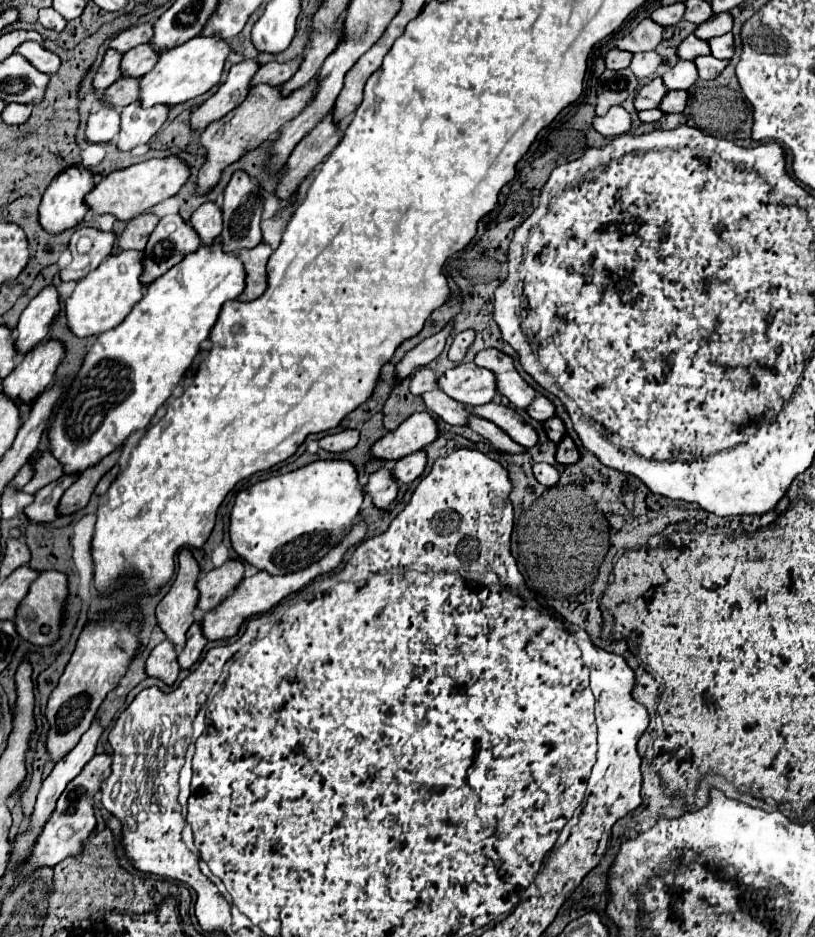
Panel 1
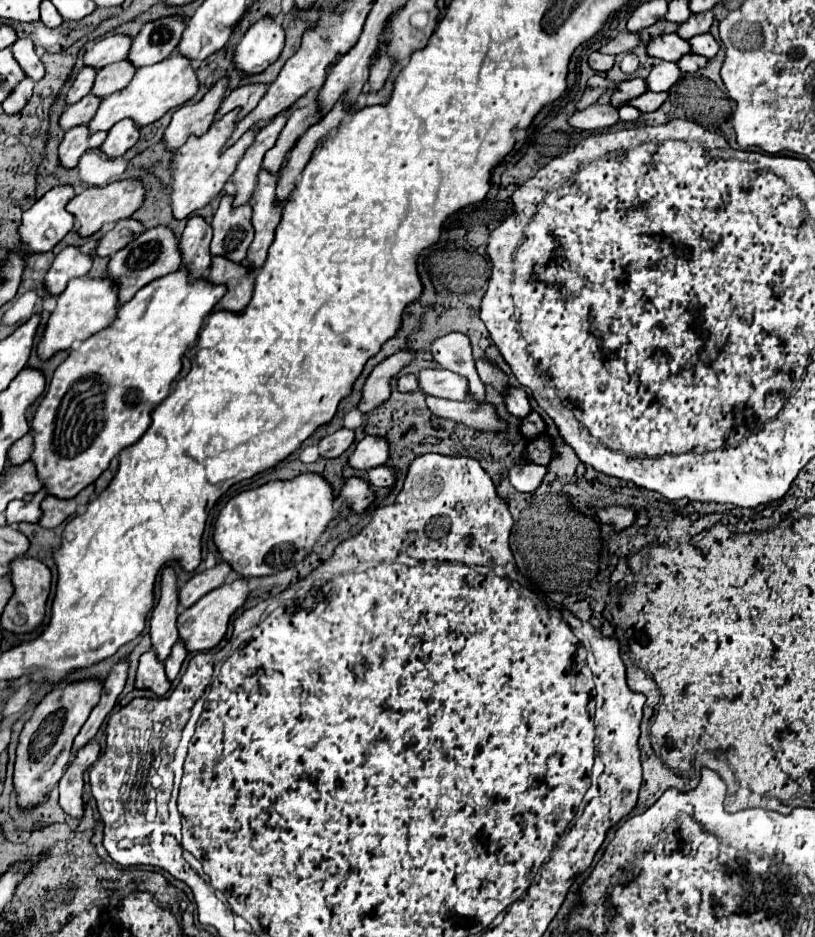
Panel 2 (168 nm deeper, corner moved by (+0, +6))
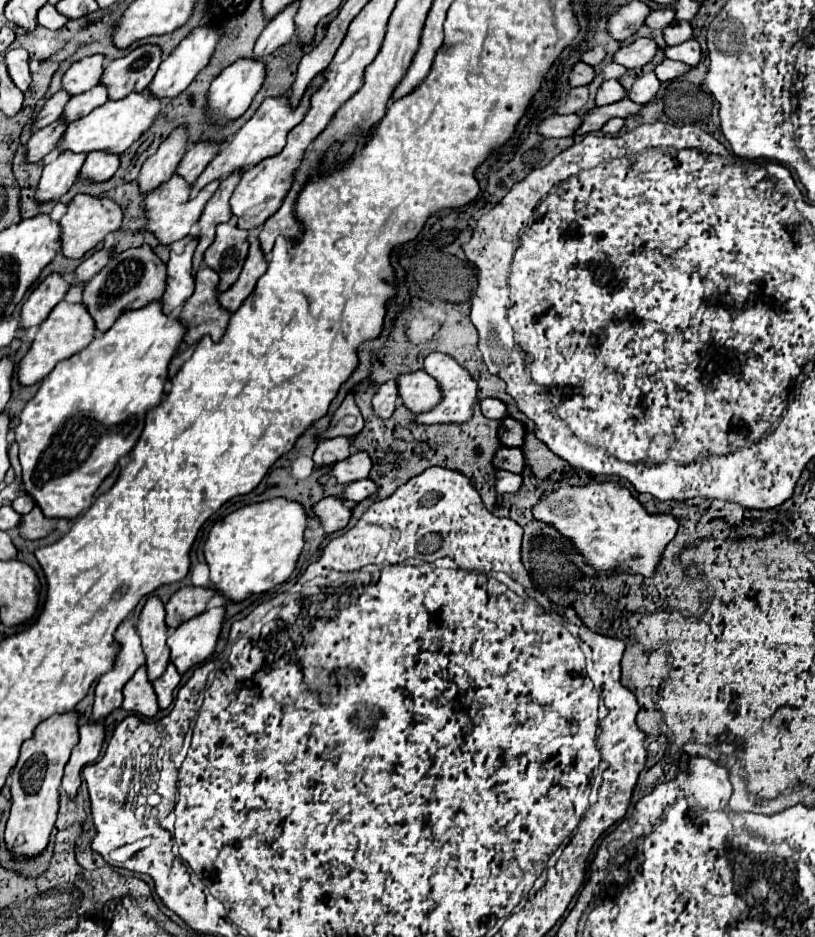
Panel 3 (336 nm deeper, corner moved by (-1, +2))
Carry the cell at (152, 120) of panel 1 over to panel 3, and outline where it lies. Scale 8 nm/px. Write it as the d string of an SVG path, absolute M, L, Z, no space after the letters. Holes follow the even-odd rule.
M96 151L86 155L86 161L78 173L80 181L102 183L108 181L118 169L118 155L98 155Z

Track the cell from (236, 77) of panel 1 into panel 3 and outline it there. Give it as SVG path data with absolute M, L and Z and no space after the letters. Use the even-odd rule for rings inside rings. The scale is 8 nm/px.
M178 127L178 131L174 131L174 135L166 139L162 147L144 161L138 175L140 193L142 195L152 193L156 187L168 181L174 175L184 153L186 153L186 131Z

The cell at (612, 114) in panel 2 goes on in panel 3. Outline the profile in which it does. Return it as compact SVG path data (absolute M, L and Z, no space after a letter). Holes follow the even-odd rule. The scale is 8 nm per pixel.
M550 115L548 119L540 121L538 135L546 137L546 139L570 137L570 135L574 135L574 127L578 127L578 123L580 123L578 115Z

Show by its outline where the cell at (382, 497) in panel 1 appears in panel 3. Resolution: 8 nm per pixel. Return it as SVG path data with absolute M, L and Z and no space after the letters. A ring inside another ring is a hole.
M324 497L312 507L312 511L320 519L320 527L324 529L324 535L344 529L350 519L350 507L346 507L344 501L338 497Z

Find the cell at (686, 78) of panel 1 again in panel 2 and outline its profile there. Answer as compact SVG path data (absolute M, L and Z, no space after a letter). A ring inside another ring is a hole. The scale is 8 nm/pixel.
M663 61L659 63L647 77L649 91L669 91L673 83L681 79L681 69L675 61Z

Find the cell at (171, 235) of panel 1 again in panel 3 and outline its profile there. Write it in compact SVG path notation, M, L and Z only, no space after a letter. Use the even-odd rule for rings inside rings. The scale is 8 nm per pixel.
M148 245L128 249L118 257L110 259L110 263L92 279L92 283L86 283L82 293L82 305L94 319L98 333L104 333L114 325L114 321L122 313L142 309L148 303L162 299L166 289L164 281L166 281L166 265L152 253Z

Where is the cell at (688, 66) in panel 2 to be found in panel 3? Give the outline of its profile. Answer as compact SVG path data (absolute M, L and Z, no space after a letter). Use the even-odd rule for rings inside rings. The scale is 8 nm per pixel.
M664 59L664 61L658 63L656 69L654 69L654 73L656 73L656 77L658 77L660 81L670 81L670 79L674 79L674 77L684 75L686 71L690 71L688 65L680 63L680 61L670 61L670 59Z

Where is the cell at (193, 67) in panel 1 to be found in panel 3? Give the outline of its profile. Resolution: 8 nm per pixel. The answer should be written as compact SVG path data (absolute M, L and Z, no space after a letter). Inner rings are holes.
M142 91L142 95L128 95L126 99L120 99L118 103L110 101L104 103L102 107L94 109L90 115L70 123L62 135L62 139L56 145L58 153L64 151L72 151L72 153L92 153L92 151L104 151L104 153L112 153L112 155L120 155L124 153L140 135L142 131L146 131L146 127L150 127L150 123L154 123L154 119L158 117L158 111L166 105L168 101L158 103L154 97L150 97L146 91Z

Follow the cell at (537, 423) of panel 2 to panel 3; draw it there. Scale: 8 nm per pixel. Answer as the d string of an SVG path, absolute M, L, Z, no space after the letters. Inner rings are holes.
M504 417L498 427L498 439L504 447L520 447L524 441L524 427L512 417Z

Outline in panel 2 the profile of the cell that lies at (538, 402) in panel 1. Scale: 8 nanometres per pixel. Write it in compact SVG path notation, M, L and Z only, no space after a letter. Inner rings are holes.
M511 389L511 393L507 393L507 411L521 419L525 419L531 413L531 403L523 389Z

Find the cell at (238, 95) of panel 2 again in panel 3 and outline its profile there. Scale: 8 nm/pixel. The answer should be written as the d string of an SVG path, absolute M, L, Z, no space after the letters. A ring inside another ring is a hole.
M198 141L180 161L176 175L180 175L188 185L194 185L198 175L206 169L210 163L210 157L214 157L220 151L220 143L214 141Z

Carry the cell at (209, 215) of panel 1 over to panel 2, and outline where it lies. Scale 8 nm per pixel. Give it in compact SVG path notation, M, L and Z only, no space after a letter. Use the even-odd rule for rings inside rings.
M195 213L187 219L187 227L179 243L181 243L183 265L191 269L193 277L207 273L207 269L211 267L211 253L209 253L211 237L213 237L213 229L201 215Z

